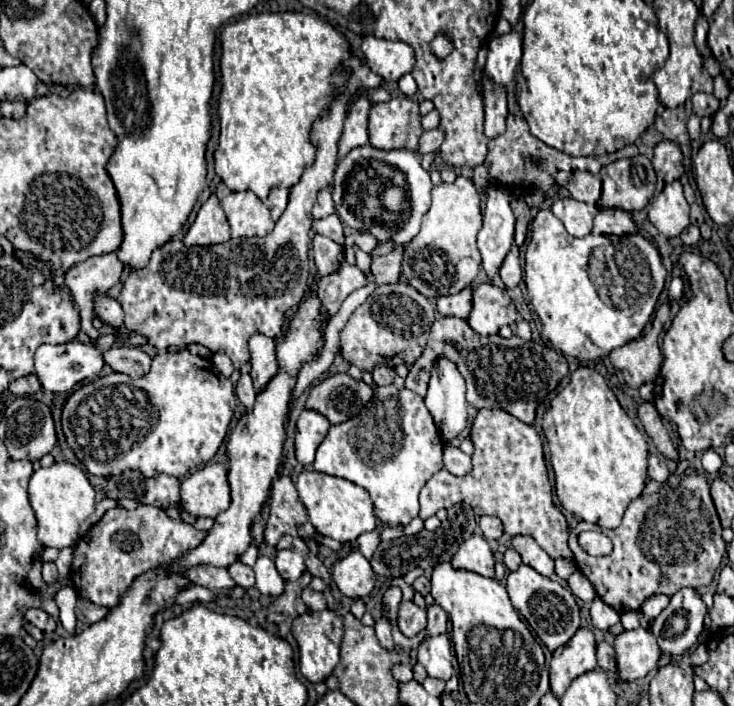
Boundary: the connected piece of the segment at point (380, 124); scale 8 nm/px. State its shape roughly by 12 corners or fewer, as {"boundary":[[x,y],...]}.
{"boundary":[[399,95],[369,111],[375,149],[415,151],[419,103]]}

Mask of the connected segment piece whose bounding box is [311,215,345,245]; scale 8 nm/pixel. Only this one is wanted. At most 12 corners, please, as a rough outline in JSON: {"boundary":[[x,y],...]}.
{"boundary":[[337,215],[315,219],[313,231],[345,243],[343,227]]}

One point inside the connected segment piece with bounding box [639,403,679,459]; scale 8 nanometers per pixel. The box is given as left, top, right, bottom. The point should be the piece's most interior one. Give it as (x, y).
(648, 414)

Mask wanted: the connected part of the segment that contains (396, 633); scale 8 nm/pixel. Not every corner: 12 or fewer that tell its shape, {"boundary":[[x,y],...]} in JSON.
{"boundary":[[391,622],[395,645],[403,650],[417,648],[427,636],[424,629],[410,639]]}

